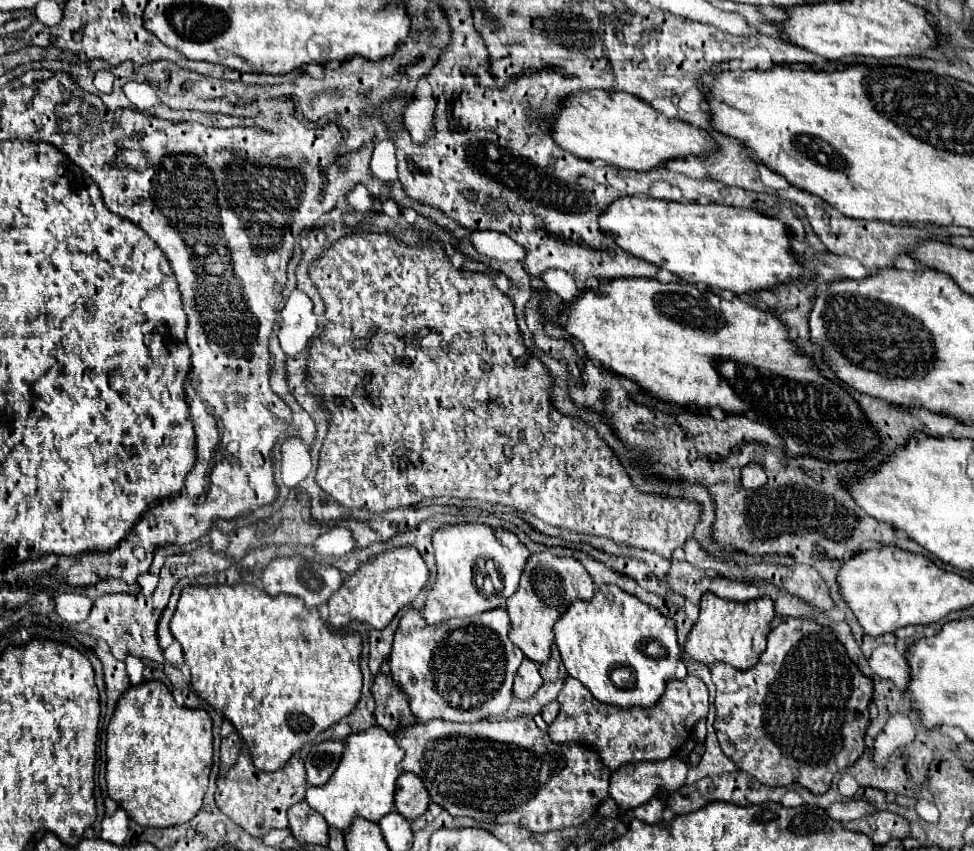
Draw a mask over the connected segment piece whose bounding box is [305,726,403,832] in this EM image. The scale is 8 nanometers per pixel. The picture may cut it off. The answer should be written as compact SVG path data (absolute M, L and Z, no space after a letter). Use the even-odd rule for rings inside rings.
M371 726L365 732L353 734L347 742L343 758L323 786L307 786L307 804L317 810L329 826L347 832L355 818L365 818L369 822L379 822L381 816L395 808L397 778L401 774L399 762L403 760L403 750L397 748L395 736L379 726Z

